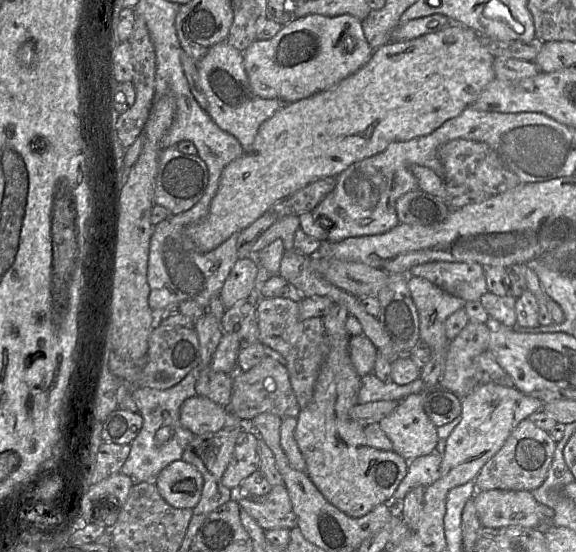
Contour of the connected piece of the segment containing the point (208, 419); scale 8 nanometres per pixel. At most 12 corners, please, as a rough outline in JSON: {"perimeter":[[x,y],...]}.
{"perimeter":[[199,395],[180,408],[194,435],[236,427],[258,435],[251,420]]}

